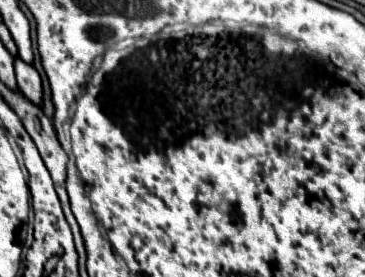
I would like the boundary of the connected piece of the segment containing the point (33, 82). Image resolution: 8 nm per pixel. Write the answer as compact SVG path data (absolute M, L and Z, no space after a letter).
M16 58L16 78L20 92L32 102L42 108L42 80L40 74L30 66L24 64L20 58Z

